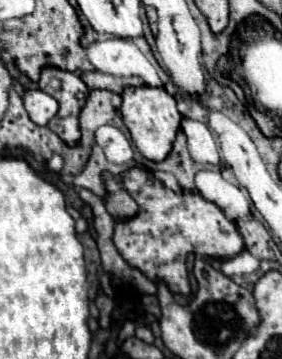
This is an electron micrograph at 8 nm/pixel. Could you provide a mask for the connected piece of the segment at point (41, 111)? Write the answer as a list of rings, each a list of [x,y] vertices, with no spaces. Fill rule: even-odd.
[[[27,90],[23,94],[23,104],[25,104],[29,118],[39,126],[45,126],[57,114],[55,98],[51,98],[49,94],[41,90]]]

